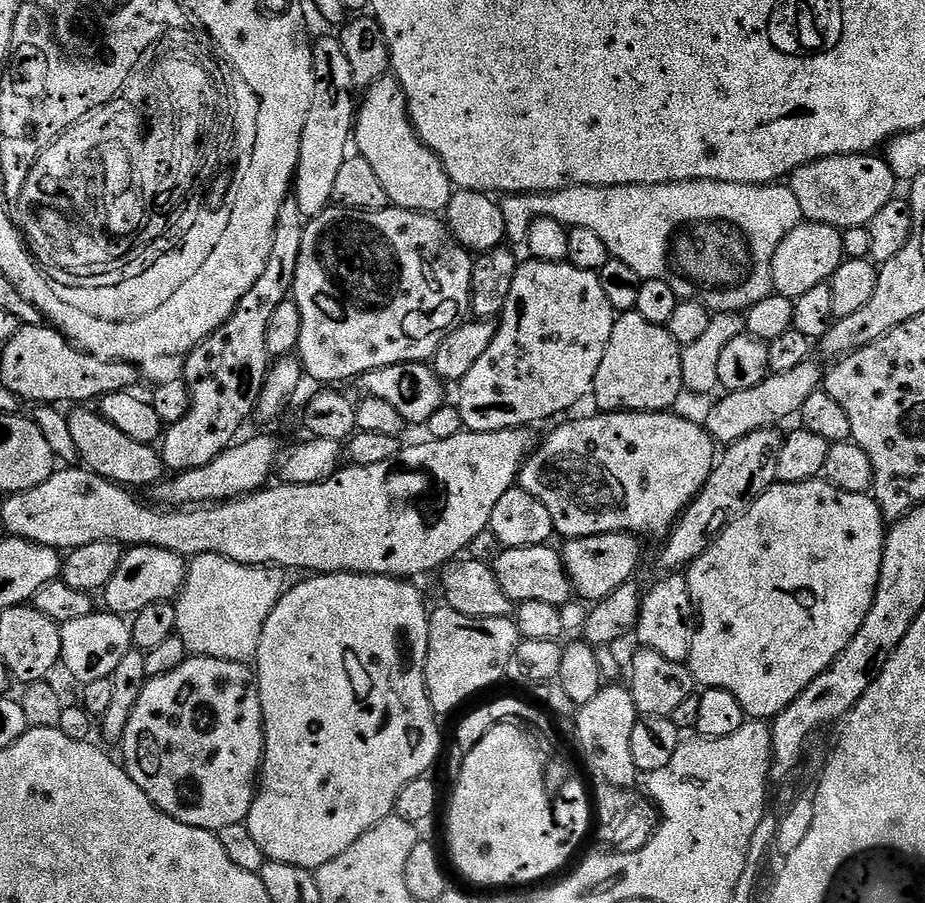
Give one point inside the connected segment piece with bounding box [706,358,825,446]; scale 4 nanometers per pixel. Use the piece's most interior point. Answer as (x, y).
(778, 397)

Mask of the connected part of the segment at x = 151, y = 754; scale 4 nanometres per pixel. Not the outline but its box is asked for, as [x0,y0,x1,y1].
[122,655,264,833]

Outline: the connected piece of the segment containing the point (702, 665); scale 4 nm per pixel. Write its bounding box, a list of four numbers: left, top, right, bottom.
[686,478,885,721]

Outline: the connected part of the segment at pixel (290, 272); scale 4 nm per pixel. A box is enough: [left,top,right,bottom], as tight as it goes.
[158,198,306,473]

